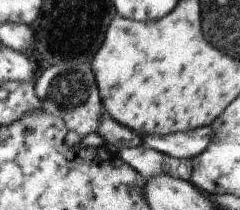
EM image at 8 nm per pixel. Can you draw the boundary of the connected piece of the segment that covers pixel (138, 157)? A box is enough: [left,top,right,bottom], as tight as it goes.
[113,145,192,182]

